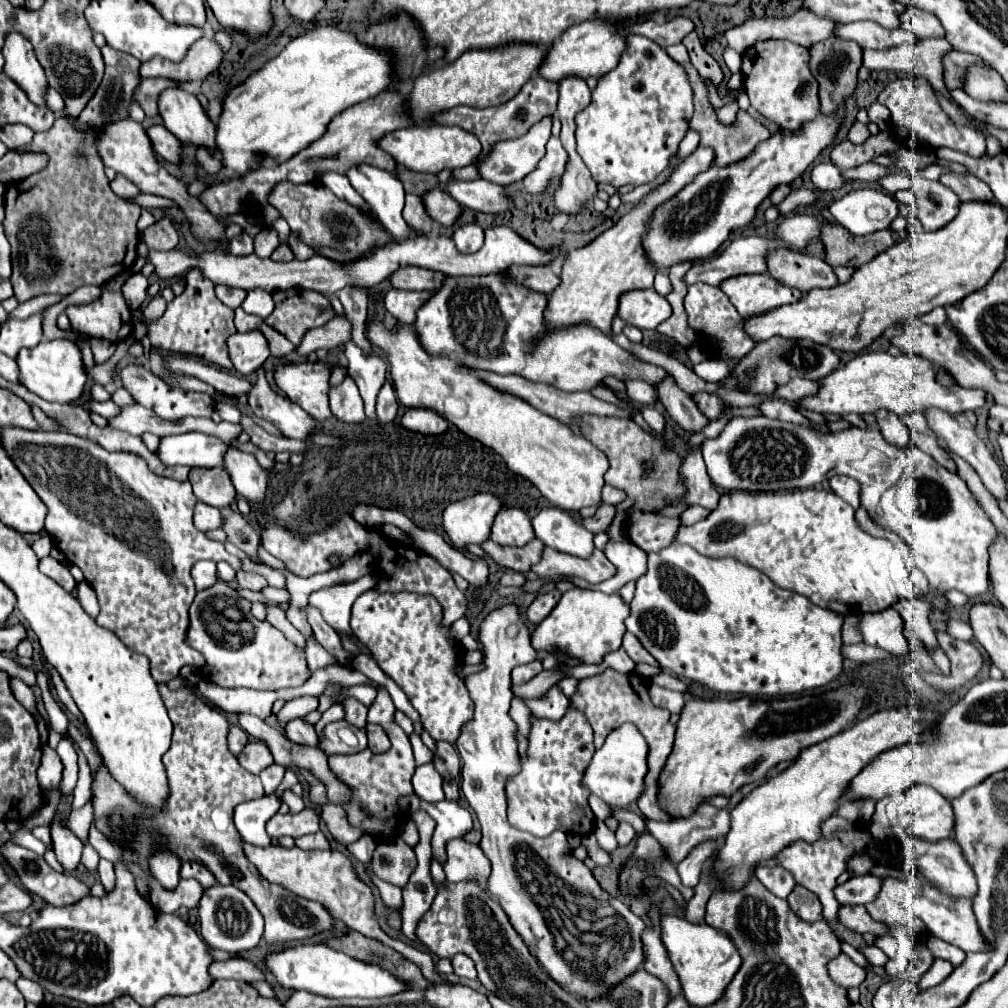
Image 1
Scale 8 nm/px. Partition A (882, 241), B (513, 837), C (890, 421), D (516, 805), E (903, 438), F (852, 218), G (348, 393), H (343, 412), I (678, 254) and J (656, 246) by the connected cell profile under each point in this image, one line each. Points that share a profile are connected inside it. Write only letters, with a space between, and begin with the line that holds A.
A
B
C E
D
F
G H
I J

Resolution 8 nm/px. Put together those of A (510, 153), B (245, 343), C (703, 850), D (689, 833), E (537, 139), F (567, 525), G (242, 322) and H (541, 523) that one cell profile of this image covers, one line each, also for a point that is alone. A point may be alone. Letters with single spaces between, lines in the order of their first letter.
A E
B
C
D
F H
G

